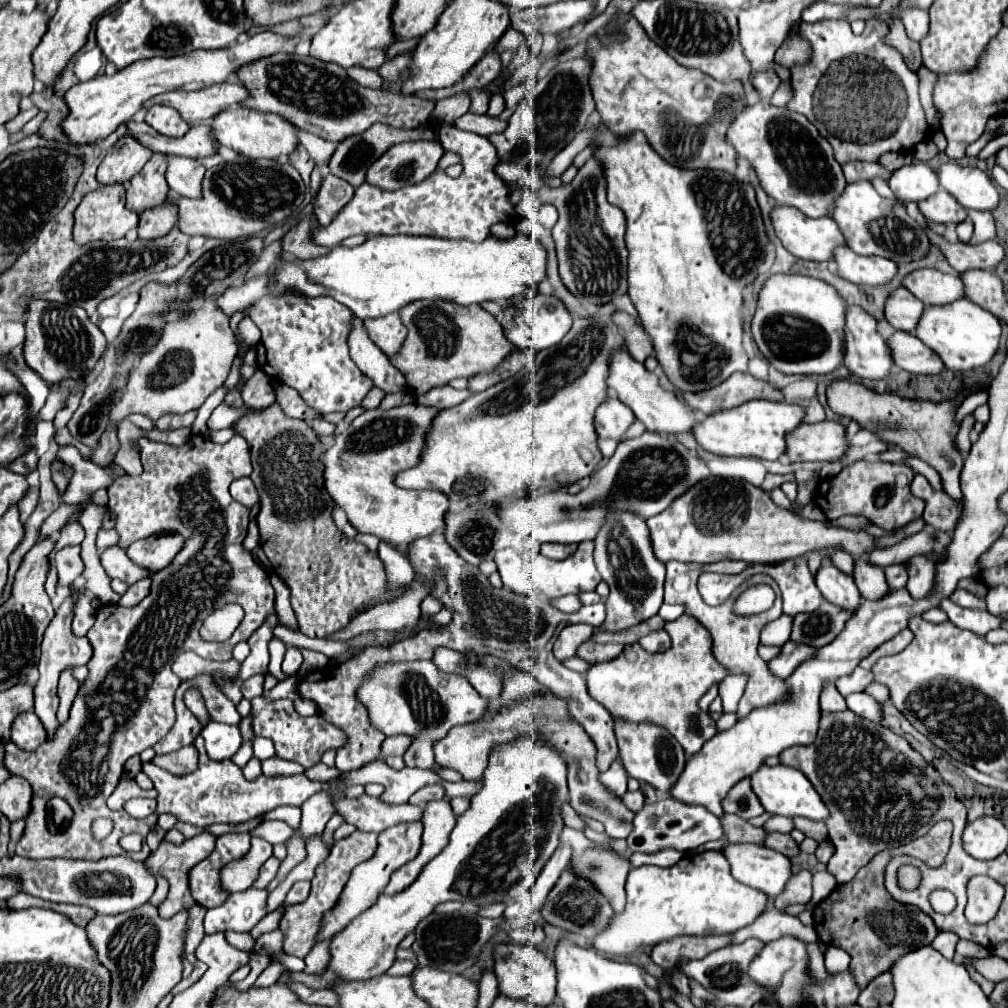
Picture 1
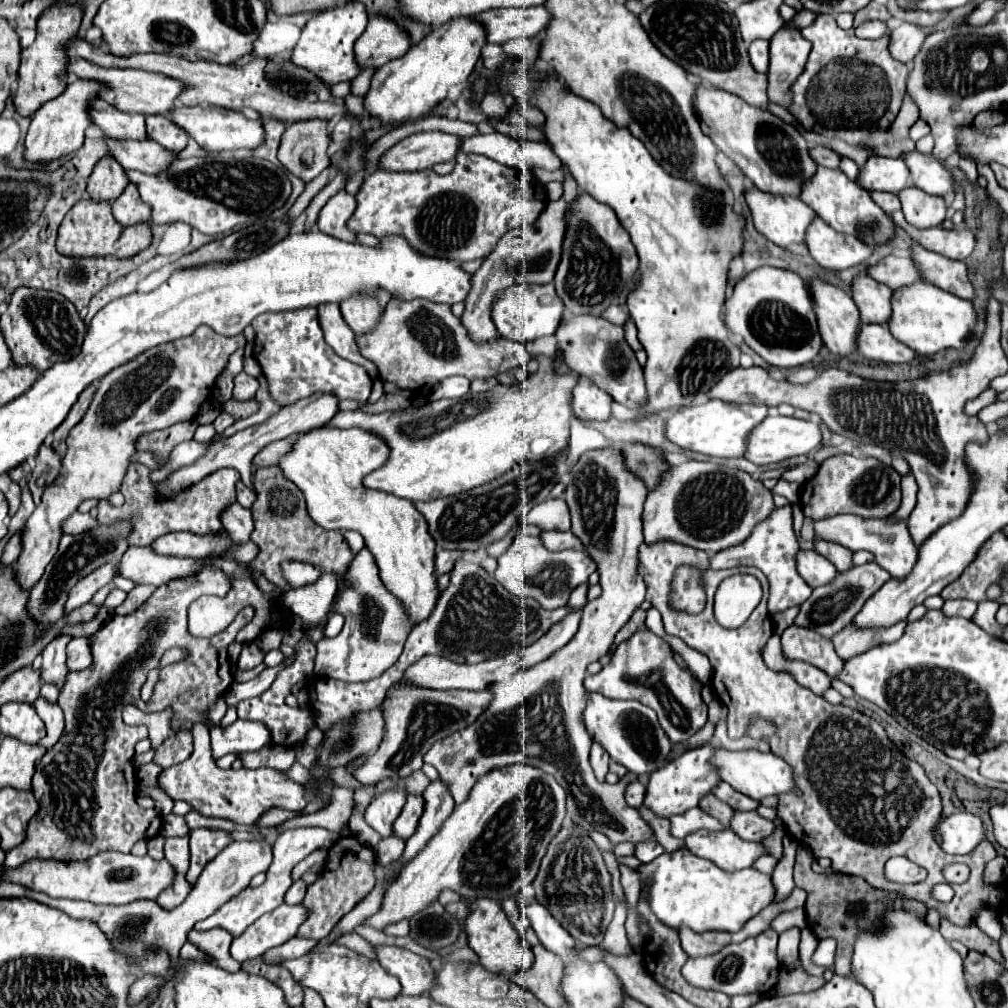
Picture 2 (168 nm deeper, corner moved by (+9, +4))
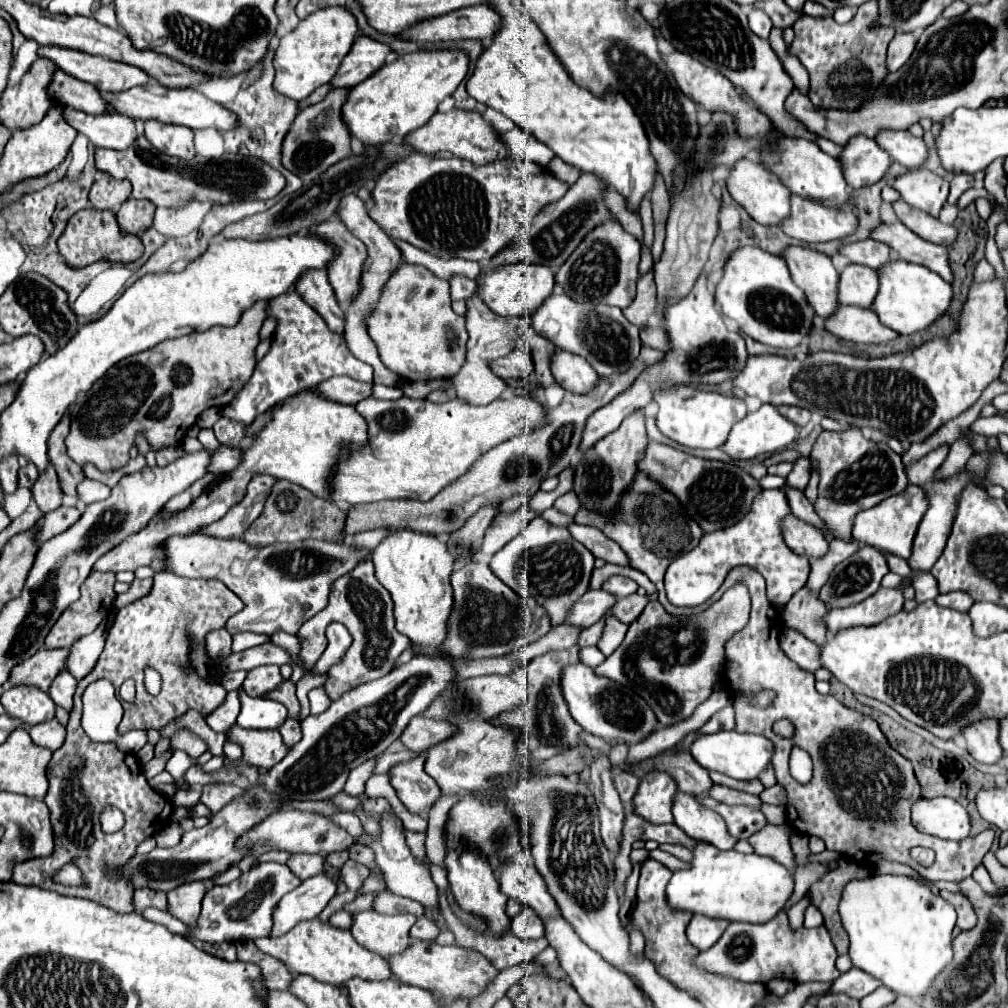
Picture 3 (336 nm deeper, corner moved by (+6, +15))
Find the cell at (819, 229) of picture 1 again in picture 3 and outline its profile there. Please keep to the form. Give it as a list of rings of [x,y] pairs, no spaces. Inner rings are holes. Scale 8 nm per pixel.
[[[749,158],[735,162],[735,166],[729,174],[729,180],[727,180],[727,188],[729,188],[731,196],[735,198],[735,202],[739,202],[747,210],[747,214],[759,224],[779,226],[791,214],[791,190],[759,162],[753,162]]]

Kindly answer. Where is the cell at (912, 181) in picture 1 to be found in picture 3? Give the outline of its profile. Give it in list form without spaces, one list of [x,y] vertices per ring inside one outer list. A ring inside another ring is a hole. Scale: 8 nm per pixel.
[[[865,136],[849,140],[839,160],[851,188],[863,188],[879,182],[893,164],[893,158],[875,140]]]

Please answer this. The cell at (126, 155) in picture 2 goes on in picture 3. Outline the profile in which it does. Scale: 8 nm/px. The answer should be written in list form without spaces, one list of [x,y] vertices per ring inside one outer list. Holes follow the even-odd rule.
[[[65,108],[65,118],[79,134],[85,134],[89,142],[97,148],[127,150],[137,142],[139,136],[135,130],[135,122],[123,114],[91,116],[73,108]]]

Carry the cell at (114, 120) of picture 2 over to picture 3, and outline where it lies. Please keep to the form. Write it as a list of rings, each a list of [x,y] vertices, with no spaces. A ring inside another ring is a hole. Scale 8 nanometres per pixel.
[[[61,70],[55,72],[49,92],[55,102],[73,110],[81,110],[85,114],[99,116],[99,114],[113,112],[107,98],[93,84],[77,80],[75,76],[69,76]]]

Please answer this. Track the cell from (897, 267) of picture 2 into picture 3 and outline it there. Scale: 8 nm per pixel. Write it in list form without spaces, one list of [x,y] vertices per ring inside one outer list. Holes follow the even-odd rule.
[[[873,238],[843,246],[839,254],[847,256],[853,264],[863,264],[873,270],[879,270],[891,262],[891,248],[879,240],[873,240]]]

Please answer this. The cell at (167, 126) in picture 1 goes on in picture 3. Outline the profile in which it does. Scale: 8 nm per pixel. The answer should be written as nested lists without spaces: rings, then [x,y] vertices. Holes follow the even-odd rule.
[[[145,120],[145,138],[169,156],[193,158],[193,130],[175,124],[163,124],[159,120]]]

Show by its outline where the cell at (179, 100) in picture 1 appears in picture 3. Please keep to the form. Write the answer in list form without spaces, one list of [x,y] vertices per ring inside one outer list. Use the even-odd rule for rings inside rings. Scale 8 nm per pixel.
[[[41,46],[39,56],[45,56],[49,60],[53,60],[59,66],[59,70],[65,70],[65,74],[71,74],[71,76],[75,76],[79,80],[95,84],[101,94],[123,92],[123,90],[129,90],[133,86],[145,86],[151,80],[151,76],[145,70],[137,68],[137,66],[107,60],[107,58],[93,56],[93,54],[87,54],[87,52],[81,52],[81,50],[71,50],[71,48],[61,48],[61,46]]]

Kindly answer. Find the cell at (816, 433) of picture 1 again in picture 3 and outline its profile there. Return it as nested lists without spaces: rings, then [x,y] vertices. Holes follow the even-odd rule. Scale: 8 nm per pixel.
[[[763,404],[759,410],[749,412],[745,416],[745,420],[741,420],[733,426],[723,450],[735,460],[751,460],[765,452],[777,452],[777,450],[791,448],[795,444],[795,440],[799,438],[799,432],[801,432],[801,428],[797,424],[793,424],[791,420],[787,420],[783,414],[779,414],[777,408],[773,408],[771,404]]]

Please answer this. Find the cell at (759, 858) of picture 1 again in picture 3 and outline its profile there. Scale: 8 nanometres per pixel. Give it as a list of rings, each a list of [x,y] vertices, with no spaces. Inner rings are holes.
[[[677,792],[673,816],[675,824],[693,840],[709,842],[719,850],[731,850],[739,842],[739,838],[729,836],[725,820],[717,816],[717,812],[697,804],[695,796],[685,796],[683,792]]]

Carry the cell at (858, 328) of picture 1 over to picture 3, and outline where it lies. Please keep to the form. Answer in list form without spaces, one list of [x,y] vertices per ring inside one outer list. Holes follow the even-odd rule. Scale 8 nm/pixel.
[[[799,246],[787,248],[783,252],[783,258],[791,270],[793,280],[805,292],[809,304],[823,320],[829,320],[841,306],[839,272],[831,264],[831,258]]]

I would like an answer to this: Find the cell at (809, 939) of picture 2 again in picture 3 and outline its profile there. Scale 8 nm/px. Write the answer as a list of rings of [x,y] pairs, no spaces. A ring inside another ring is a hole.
[[[871,876],[867,880],[853,880],[849,886],[845,886],[839,914],[849,934],[849,958],[853,968],[871,974],[897,996],[907,996],[913,1000],[923,998],[931,988],[931,980],[953,962],[951,932],[957,920],[953,906],[941,896],[933,896],[927,886],[921,886],[907,876]]]

